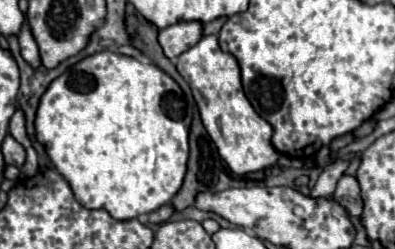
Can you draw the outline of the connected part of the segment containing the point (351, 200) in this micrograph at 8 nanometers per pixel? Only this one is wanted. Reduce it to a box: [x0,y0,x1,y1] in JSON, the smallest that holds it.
[333,175,364,221]

